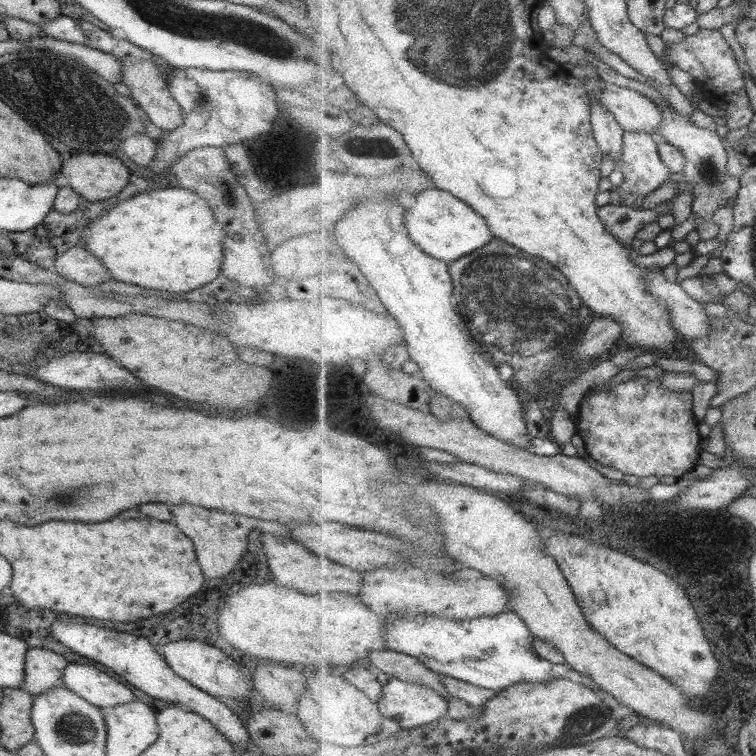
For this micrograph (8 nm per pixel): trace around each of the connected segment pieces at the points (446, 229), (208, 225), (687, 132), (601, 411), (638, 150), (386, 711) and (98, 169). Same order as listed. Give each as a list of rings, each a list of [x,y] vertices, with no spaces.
[[[434,186],[419,193],[416,198],[415,205],[407,208],[406,225],[413,240],[430,256],[454,264],[464,256],[486,248],[496,238],[486,218],[454,193]]]
[[[176,186],[176,188],[160,188],[150,190],[134,196],[132,200],[118,203],[114,208],[107,209],[110,212],[103,212],[104,216],[91,224],[90,234],[79,239],[84,250],[102,261],[107,270],[110,270],[111,277],[120,282],[135,284],[141,287],[155,289],[157,291],[168,291],[170,293],[184,293],[196,295],[198,289],[204,284],[212,282],[221,274],[224,254],[222,245],[224,228],[218,223],[213,210],[202,197],[187,188]]]
[[[663,110],[666,120],[659,128],[658,132],[662,138],[670,144],[675,144],[682,149],[687,156],[688,166],[683,173],[686,176],[686,182],[694,184],[692,192],[695,194],[692,210],[696,213],[698,220],[697,231],[700,232],[704,241],[718,239],[718,234],[722,226],[712,222],[712,216],[718,208],[722,208],[730,199],[734,199],[741,191],[741,180],[738,180],[729,172],[729,155],[727,143],[722,141],[722,136],[716,133],[716,130],[710,130],[698,127],[688,117],[682,116],[678,111]]]
[[[636,377],[609,391],[586,394],[579,411],[578,434],[586,442],[586,451],[604,466],[615,468],[631,480],[646,476],[674,476],[680,479],[696,470],[702,456],[704,436],[701,423],[694,415],[694,392],[676,392],[665,388],[660,381]]]
[[[627,132],[625,134],[623,163],[619,169],[624,174],[624,182],[618,187],[621,192],[621,204],[636,209],[643,209],[646,198],[658,188],[662,188],[673,177],[671,168],[662,158],[659,139],[651,132]]]
[[[393,677],[385,685],[384,696],[378,702],[381,712],[392,720],[401,724],[402,729],[416,729],[432,724],[447,717],[449,713],[449,698],[442,697],[436,688],[430,688],[426,684],[409,682]]]
[[[78,154],[64,160],[62,174],[70,186],[90,202],[117,196],[128,184],[130,172],[115,154]]]

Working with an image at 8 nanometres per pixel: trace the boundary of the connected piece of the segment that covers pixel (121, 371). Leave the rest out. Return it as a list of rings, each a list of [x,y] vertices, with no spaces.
[[[70,352],[60,358],[52,358],[48,364],[36,368],[36,378],[70,388],[70,390],[108,390],[108,388],[142,388],[142,382],[138,376],[134,376],[130,370],[122,368],[120,363],[110,355],[94,352]]]

